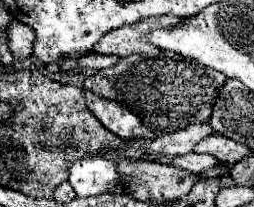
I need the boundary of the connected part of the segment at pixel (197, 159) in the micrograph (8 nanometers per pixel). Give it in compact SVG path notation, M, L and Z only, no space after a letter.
M190 152L186 156L166 156L166 154L160 154L160 156L156 156L156 162L172 164L176 168L184 168L184 170L190 170L190 172L196 172L196 174L200 174L200 172L220 164L216 158L212 158L208 154L196 154L196 152Z

